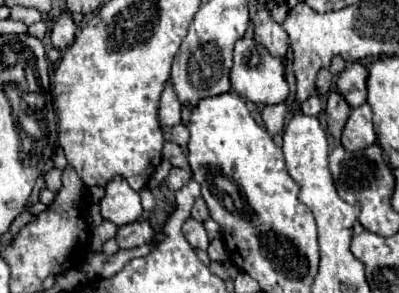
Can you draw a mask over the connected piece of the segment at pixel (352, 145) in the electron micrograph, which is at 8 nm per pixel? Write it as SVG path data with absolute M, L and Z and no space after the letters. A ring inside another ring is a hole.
M364 103L352 109L346 127L342 131L342 147L348 151L360 151L372 143L376 143L376 133L372 127L372 111L370 105Z

